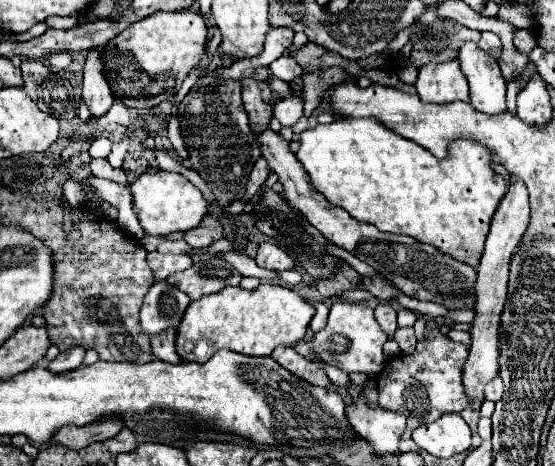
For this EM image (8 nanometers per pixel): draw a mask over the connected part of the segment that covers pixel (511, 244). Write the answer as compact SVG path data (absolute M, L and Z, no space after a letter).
M512 177L510 189L504 195L500 207L496 209L490 225L490 233L486 239L486 249L482 261L478 265L478 279L476 279L476 305L474 305L474 321L472 321L472 347L468 365L464 369L464 387L472 399L484 397L484 387L498 375L498 325L500 315L506 303L506 285L508 285L508 267L514 249L518 247L526 227L530 221L530 205L528 205L528 191L524 181Z

